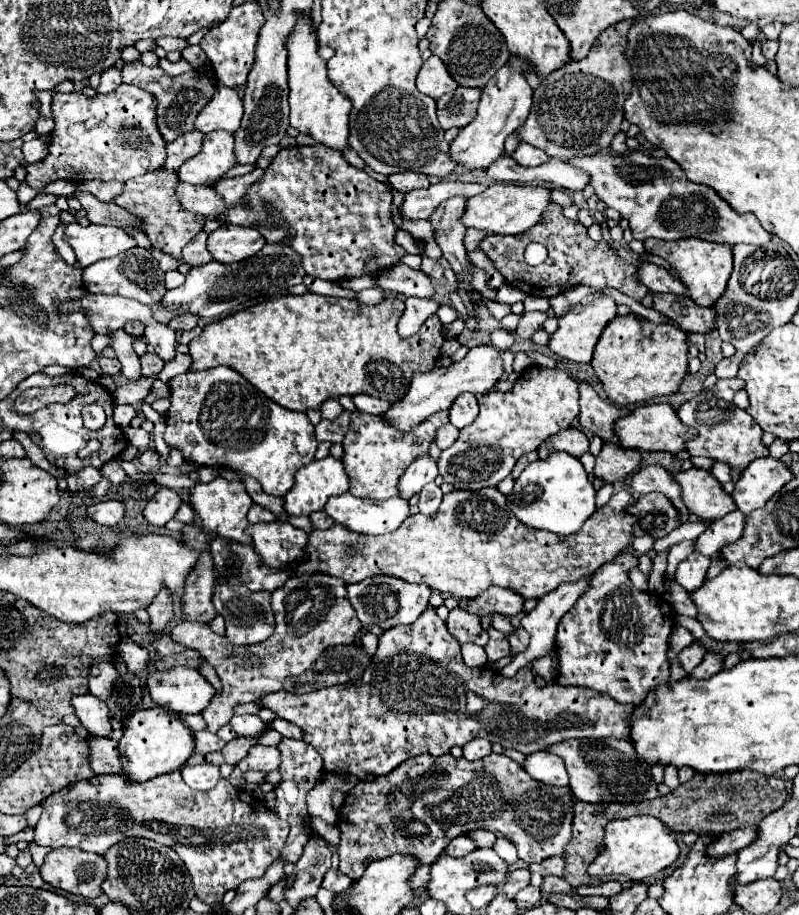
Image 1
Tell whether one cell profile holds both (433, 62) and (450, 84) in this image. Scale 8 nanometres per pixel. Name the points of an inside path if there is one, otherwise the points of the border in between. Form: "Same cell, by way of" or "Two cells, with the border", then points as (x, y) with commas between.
Same cell, by way of (439, 73)

